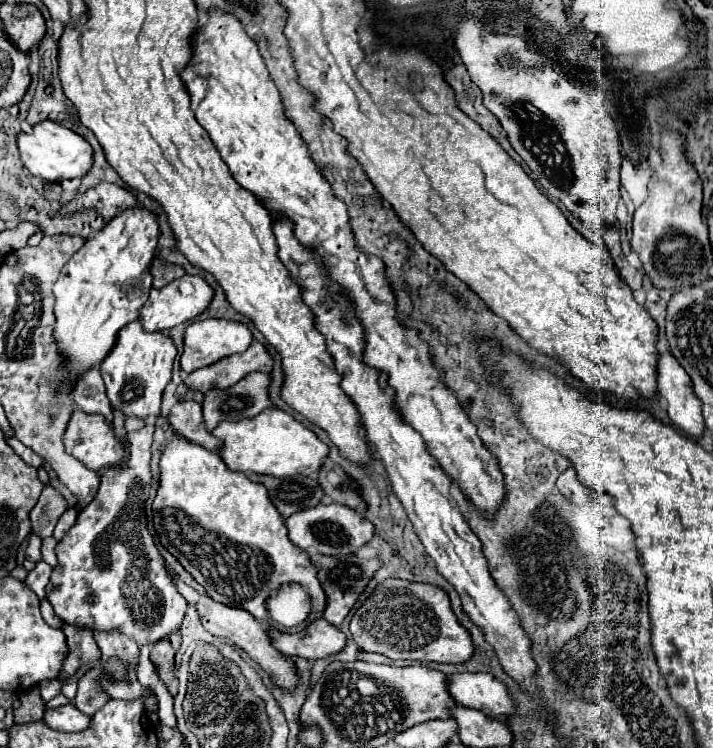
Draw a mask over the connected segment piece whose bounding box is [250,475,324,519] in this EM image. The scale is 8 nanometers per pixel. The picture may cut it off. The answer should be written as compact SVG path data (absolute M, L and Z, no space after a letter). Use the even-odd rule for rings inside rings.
M250 475L252 481L266 485L270 491L270 501L282 513L284 519L290 515L312 509L324 501L324 491L316 477L270 477L270 475Z

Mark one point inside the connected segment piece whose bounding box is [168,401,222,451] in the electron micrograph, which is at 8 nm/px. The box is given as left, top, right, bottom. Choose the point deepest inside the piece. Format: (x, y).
(186, 419)

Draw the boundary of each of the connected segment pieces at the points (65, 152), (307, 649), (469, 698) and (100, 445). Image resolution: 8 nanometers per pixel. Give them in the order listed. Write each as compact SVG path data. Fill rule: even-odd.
M42 121L38 125L34 125L32 133L20 133L18 135L18 149L20 149L20 157L24 167L34 175L40 177L44 181L64 181L64 179L76 179L76 177L84 177L90 167L92 167L92 147L90 143L80 137L78 133L54 123L54 121Z
M326 619L312 621L304 629L304 633L286 635L270 631L270 637L274 637L274 645L278 645L282 653L290 657L304 657L308 661L336 655L346 645L346 635L338 627L330 625Z
M456 673L450 675L450 695L464 707L480 709L490 717L510 717L516 711L508 689L490 673Z
M76 409L68 421L64 445L70 455L80 459L92 471L114 465L124 455L122 443L114 435L114 425L102 415L88 415L80 409Z

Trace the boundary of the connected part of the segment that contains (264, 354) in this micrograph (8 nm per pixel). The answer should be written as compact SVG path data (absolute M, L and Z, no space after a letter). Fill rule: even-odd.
M252 341L252 345L244 353L224 357L222 361L210 365L210 367L202 367L202 369L188 373L184 383L186 383L186 387L202 391L202 393L206 393L210 389L226 389L254 371L270 373L272 363L274 361L272 361L270 353L266 351L266 347L260 341Z

